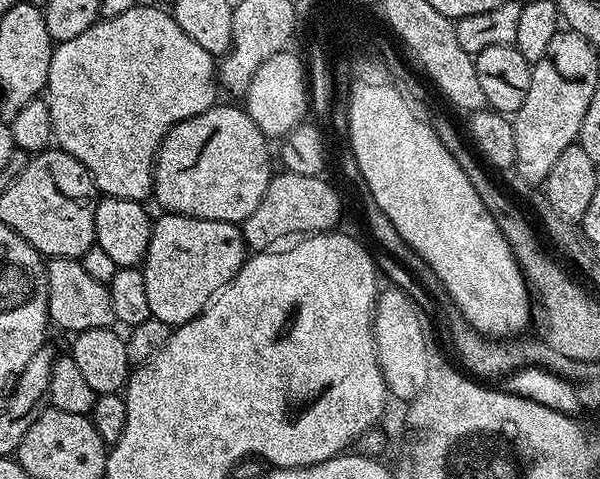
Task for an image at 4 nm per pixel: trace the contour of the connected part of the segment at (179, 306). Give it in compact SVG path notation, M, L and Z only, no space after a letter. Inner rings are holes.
M163 214L160 217L160 220L158 217L152 223L149 250L141 267L152 317L166 324L178 326L199 315L209 301L238 274L239 268L249 255L249 249L243 241L243 229L240 225L220 220L202 220L196 216Z

